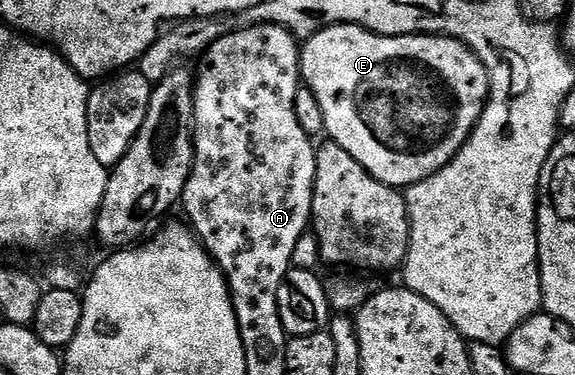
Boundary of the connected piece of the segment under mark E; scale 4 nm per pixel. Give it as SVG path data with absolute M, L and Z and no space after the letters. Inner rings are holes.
M332 25L321 29L314 37L308 38L301 45L301 80L304 88L315 91L315 99L319 99L319 107L323 107L325 120L325 133L328 140L334 141L347 155L351 155L362 167L368 171L375 180L384 185L390 185L398 191L419 183L431 175L435 175L447 163L455 159L471 134L473 128L485 110L485 103L489 100L489 71L462 41L456 37L444 35L410 35L407 37L384 37L378 33L367 31L358 25Z

